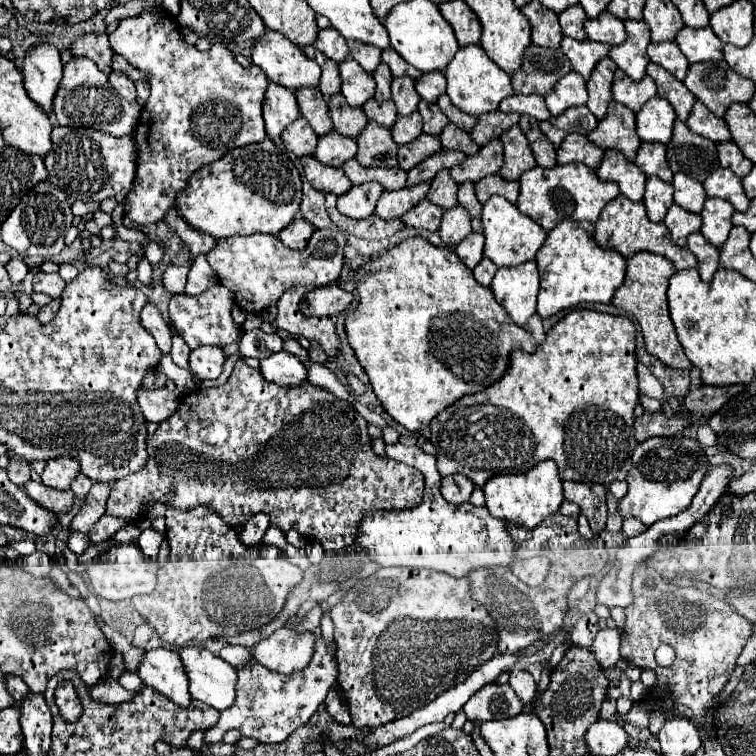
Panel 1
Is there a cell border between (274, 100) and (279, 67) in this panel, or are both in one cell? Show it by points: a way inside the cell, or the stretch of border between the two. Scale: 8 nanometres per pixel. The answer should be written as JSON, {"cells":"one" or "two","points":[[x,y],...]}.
{"cells":"two","points":[[270,82],[280,84],[281,86],[284,86],[285,88],[294,91]]}

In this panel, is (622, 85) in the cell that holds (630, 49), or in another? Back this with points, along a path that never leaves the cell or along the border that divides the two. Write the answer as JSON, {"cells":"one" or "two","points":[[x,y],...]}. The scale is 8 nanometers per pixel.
{"cells":"two","points":[[618,69],[623,70],[623,72],[627,76],[629,76],[629,78],[632,78],[636,81],[643,79],[646,75]]}

